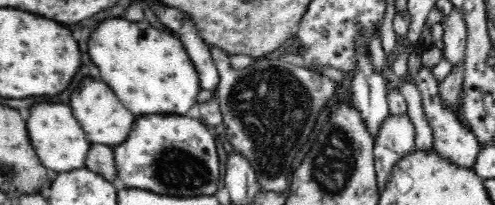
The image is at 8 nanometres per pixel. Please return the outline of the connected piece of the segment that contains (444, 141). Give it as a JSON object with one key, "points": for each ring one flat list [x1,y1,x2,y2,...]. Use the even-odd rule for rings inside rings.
{"points":[[419,68,419,72,415,76,415,83,421,91,423,97,423,109,427,113,427,121,433,129,433,146,434,152,439,155,439,159,447,160,447,163,455,165,459,169,474,171,476,168,476,160,479,155,479,146,477,139,468,132,468,128,461,123,458,112,453,115,451,109,443,108,440,105,438,97,438,84,431,75,431,68]]}

